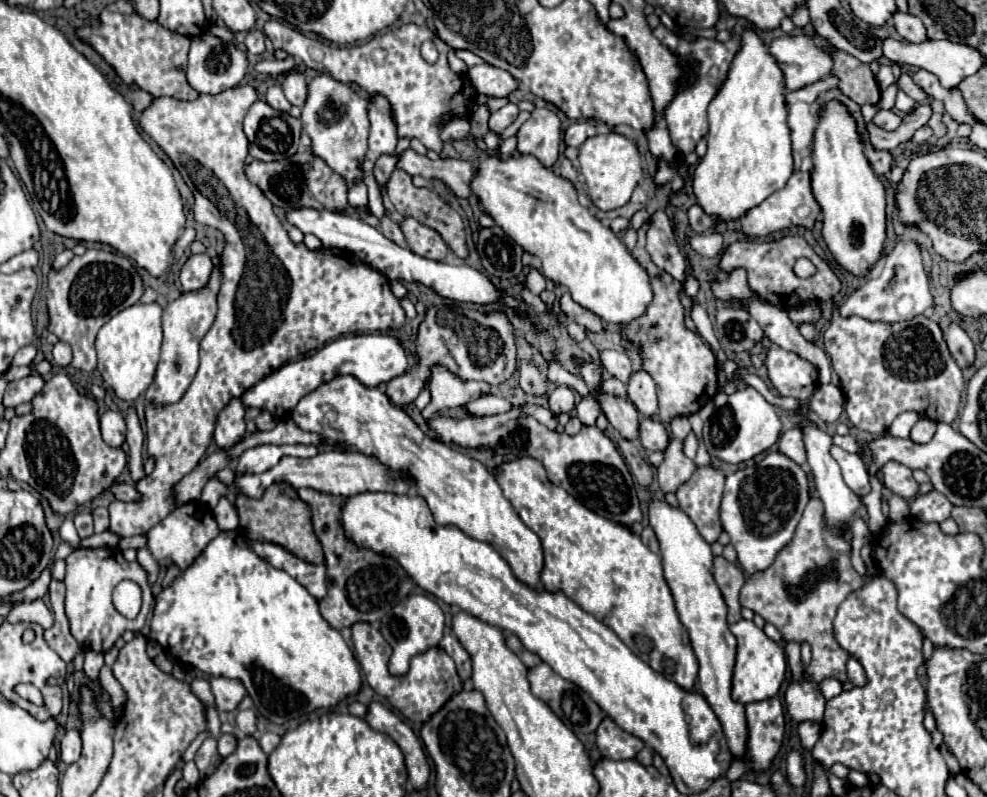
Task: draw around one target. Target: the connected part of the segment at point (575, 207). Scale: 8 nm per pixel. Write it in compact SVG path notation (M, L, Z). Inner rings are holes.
M489 156L481 160L471 188L485 212L497 222L497 226L501 226L529 254L537 256L541 260L541 272L553 282L567 286L571 298L577 304L617 328L625 328L627 324L631 324L631 320L637 320L639 316L643 316L643 312L647 312L647 306L653 300L653 292L645 268L631 256L627 246L615 236L611 228L605 228L595 216L589 214L587 208L577 202L573 184L543 168L539 160L535 160L535 156L515 156L507 160Z

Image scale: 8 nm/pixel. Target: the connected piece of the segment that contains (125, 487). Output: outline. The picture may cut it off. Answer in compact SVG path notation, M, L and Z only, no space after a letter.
M113 482L109 488L107 488L117 500L137 500L139 494L137 490L131 486L131 484L121 484L121 482Z

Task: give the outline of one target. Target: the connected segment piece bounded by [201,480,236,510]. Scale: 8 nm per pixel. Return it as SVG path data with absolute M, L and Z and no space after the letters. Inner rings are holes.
M209 480L209 482L205 484L205 488L203 488L201 502L203 502L209 510L213 510L213 508L217 506L217 500L225 496L235 507L236 495L230 495L232 492L233 491L229 491L229 488L227 488L223 482L219 482L219 480Z

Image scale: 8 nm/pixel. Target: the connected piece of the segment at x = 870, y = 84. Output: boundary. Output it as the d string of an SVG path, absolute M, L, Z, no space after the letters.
M823 48L823 50L833 58L831 76L835 76L839 80L837 88L845 96L849 96L859 106L879 104L881 90L879 90L879 84L873 76L869 64L863 64L845 52L833 52L831 48Z

